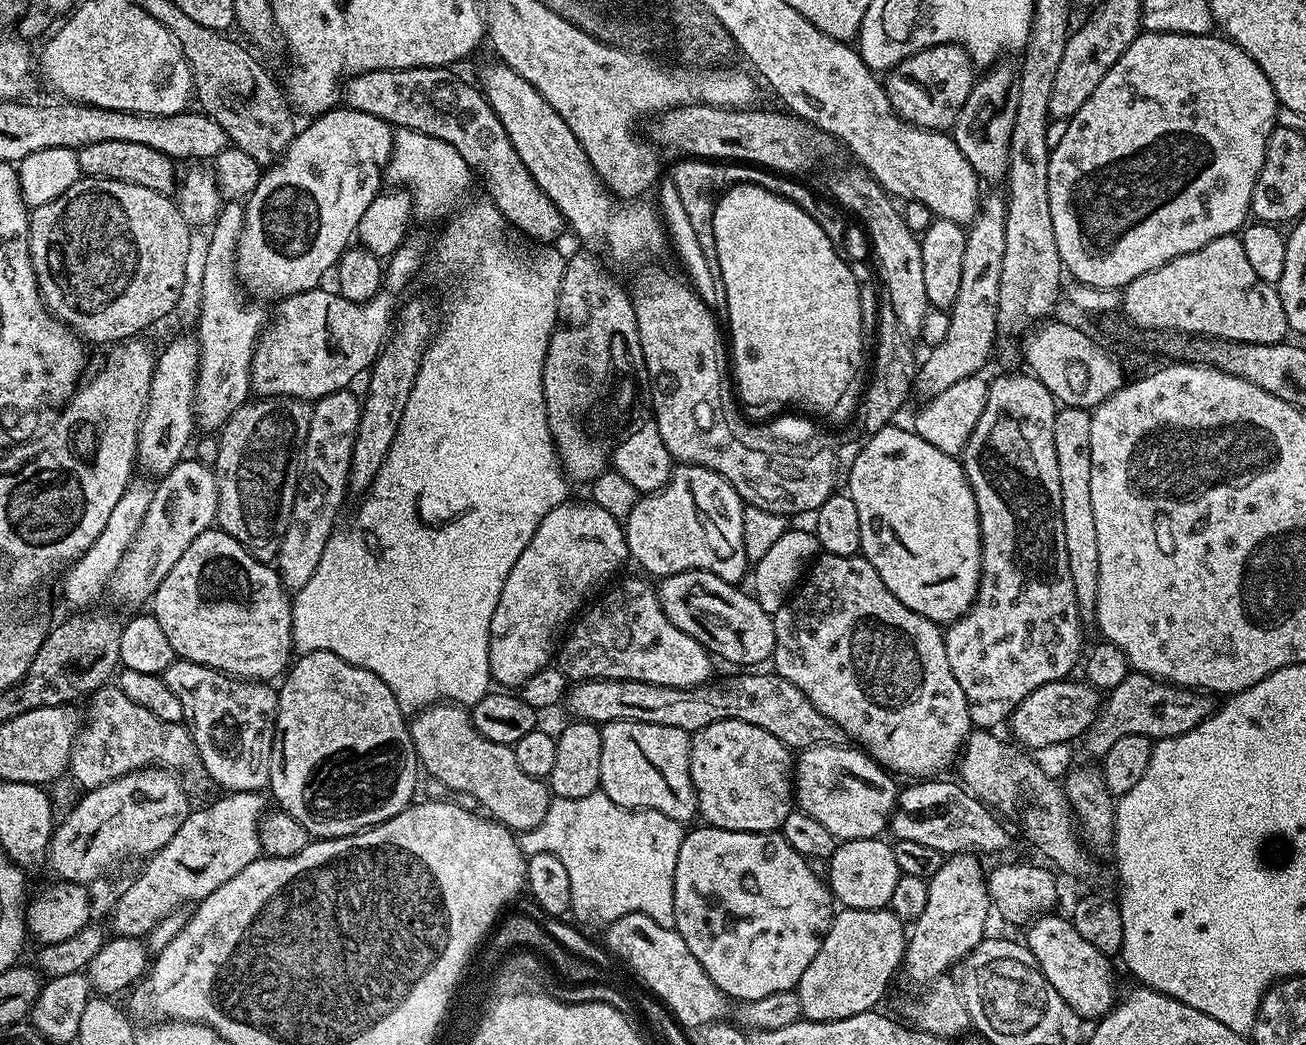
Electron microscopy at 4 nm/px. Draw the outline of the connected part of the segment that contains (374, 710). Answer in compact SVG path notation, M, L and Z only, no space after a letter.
M326 650L305 652L289 667L278 688L276 741L272 744L268 788L270 796L272 792L273 798L280 803L277 804L279 811L290 814L290 818L294 818L294 822L302 822L302 826L306 826L309 837L334 840L337 836L353 836L356 832L364 832L367 828L373 828L376 824L394 818L401 810L413 803L415 796L412 795L416 792L416 772L418 773L418 761L412 741L412 729L406 719L405 709L401 708L394 698L394 694L390 694L390 686L386 686L386 682L382 682L382 678L378 678L378 674L374 674L362 666L354 666L350 662L338 658L338 654L330 654Z

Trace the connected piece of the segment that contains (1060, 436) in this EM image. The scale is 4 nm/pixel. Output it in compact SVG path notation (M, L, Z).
M1061 407L1054 418L1054 454L1058 454L1058 486L1062 486L1062 530L1066 534L1066 559L1070 565L1070 576L1074 578L1074 598L1080 603L1080 619L1088 622L1093 619L1098 602L1098 529L1094 523L1094 505L1090 498L1090 422L1091 411L1087 408L1065 408Z

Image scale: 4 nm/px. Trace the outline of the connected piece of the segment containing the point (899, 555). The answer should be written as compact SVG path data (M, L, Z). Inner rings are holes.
M889 426L871 433L863 441L858 458L854 458L854 466L847 469L848 485L846 491L848 497L854 502L854 507L858 509L858 523L862 526L862 542L860 543L859 555L868 559L870 566L878 570L878 578L886 582L890 594L898 598L910 610L922 614L926 619L932 620L938 626L947 626L954 623L958 618L962 618L972 609L972 604L978 594L980 585L980 563L982 562L982 542L980 541L980 523L978 522L978 506L974 502L974 490L964 473L964 465L959 459L950 454L942 454L942 450L930 446L915 430L908 432L904 428Z

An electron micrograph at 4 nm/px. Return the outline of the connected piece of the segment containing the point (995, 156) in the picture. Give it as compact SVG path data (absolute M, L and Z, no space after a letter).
M993 66L973 84L966 106L958 114L950 129L952 141L962 150L966 162L976 171L981 181L1003 181L1008 174L1008 163L1012 150L1012 131L1018 106L1018 72L1015 67Z

